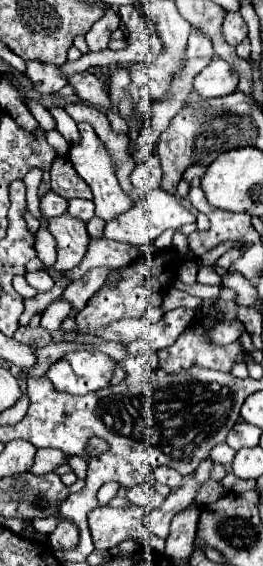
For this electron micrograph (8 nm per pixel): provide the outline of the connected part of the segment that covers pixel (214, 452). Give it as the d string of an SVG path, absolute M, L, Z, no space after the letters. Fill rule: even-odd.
M222 442L222 444L218 444L218 446L214 446L212 450L210 450L210 458L214 458L214 462L218 462L218 464L222 464L222 466L230 466L230 462L232 462L232 458L234 458L234 450L226 444L226 442Z

